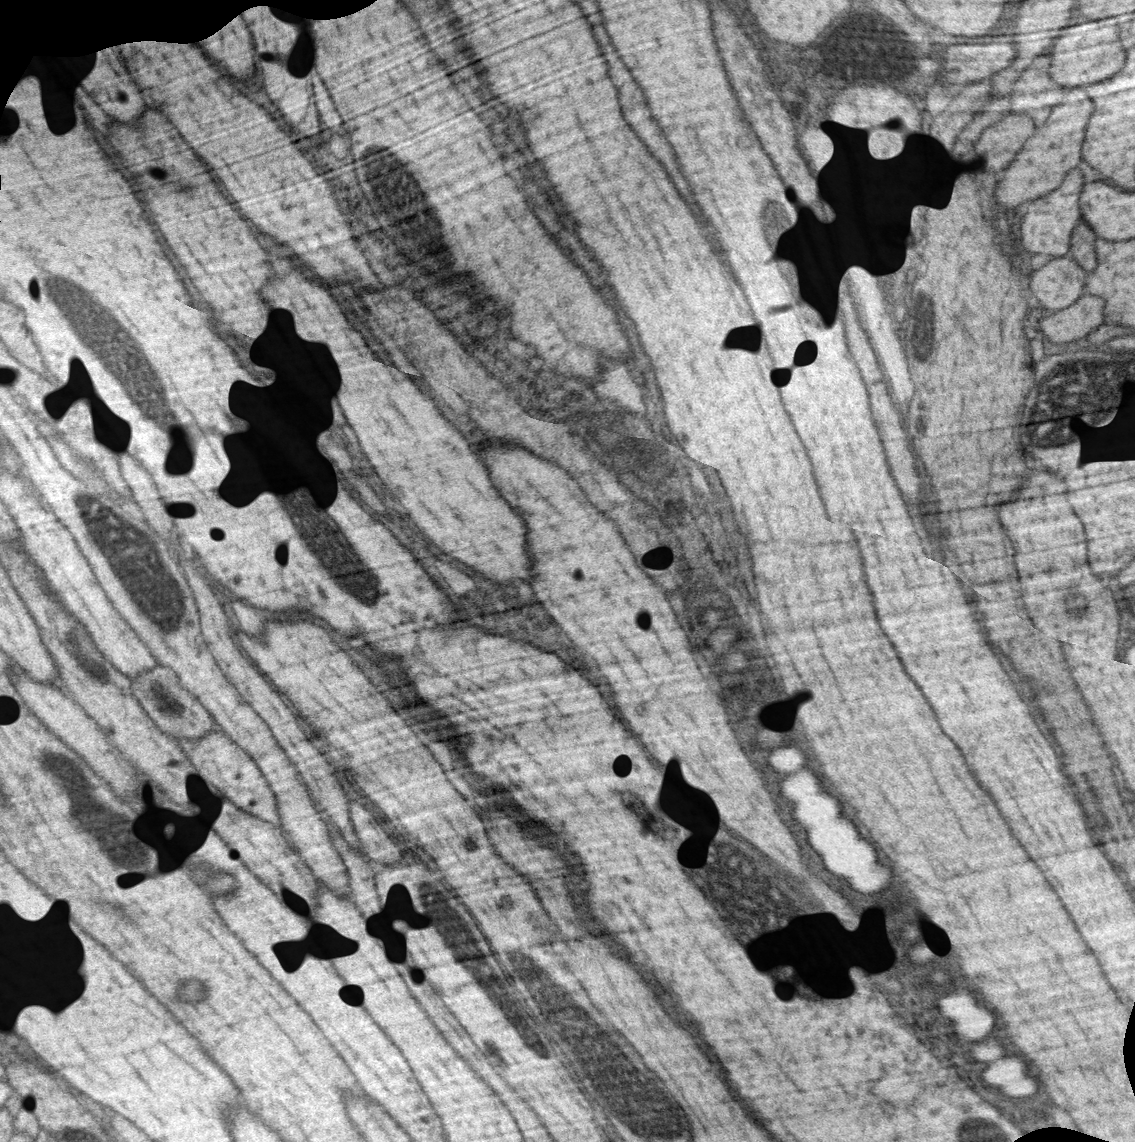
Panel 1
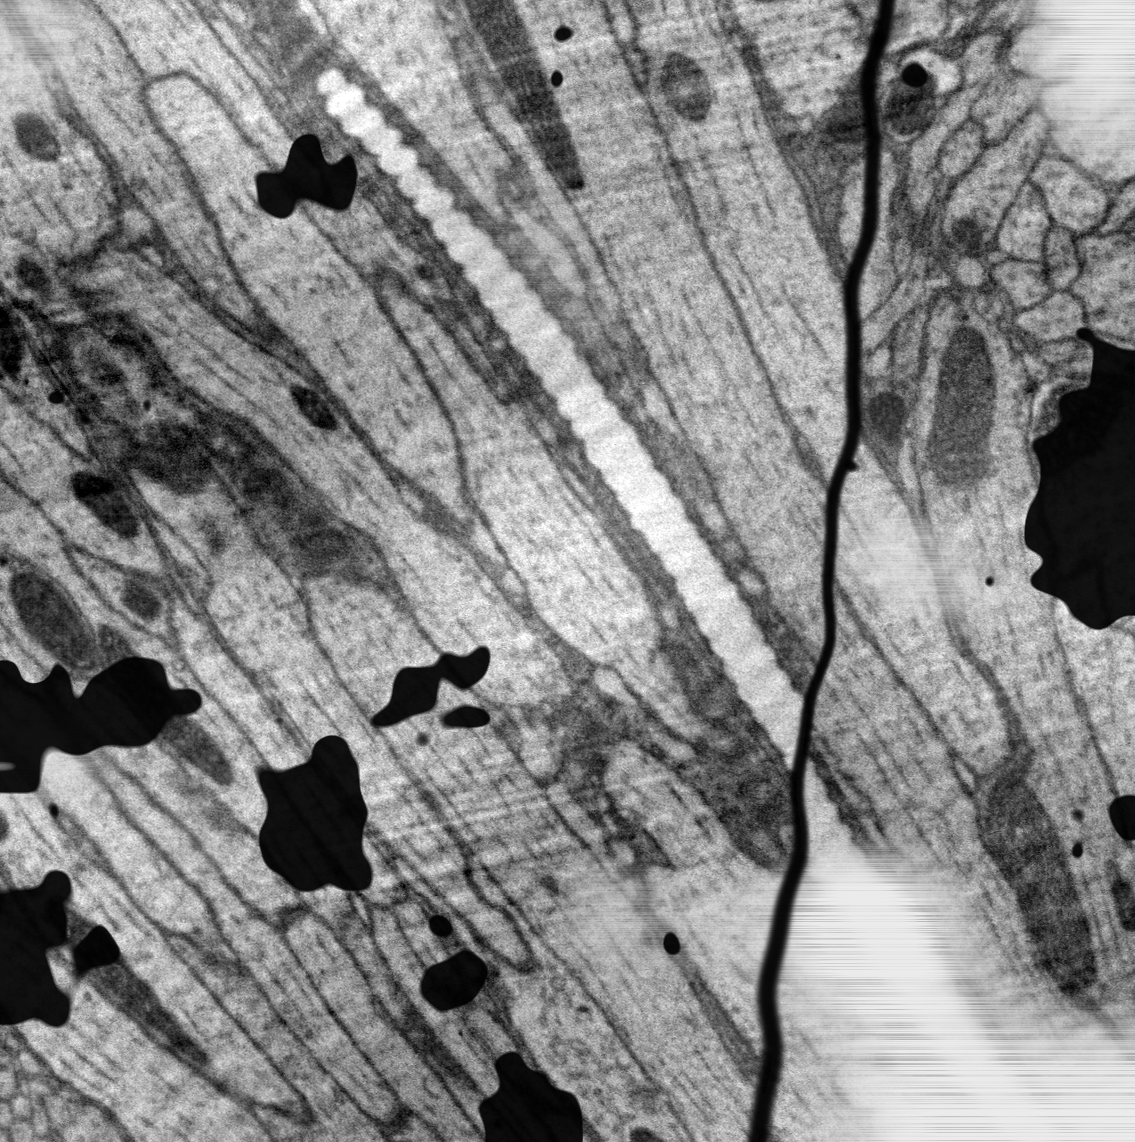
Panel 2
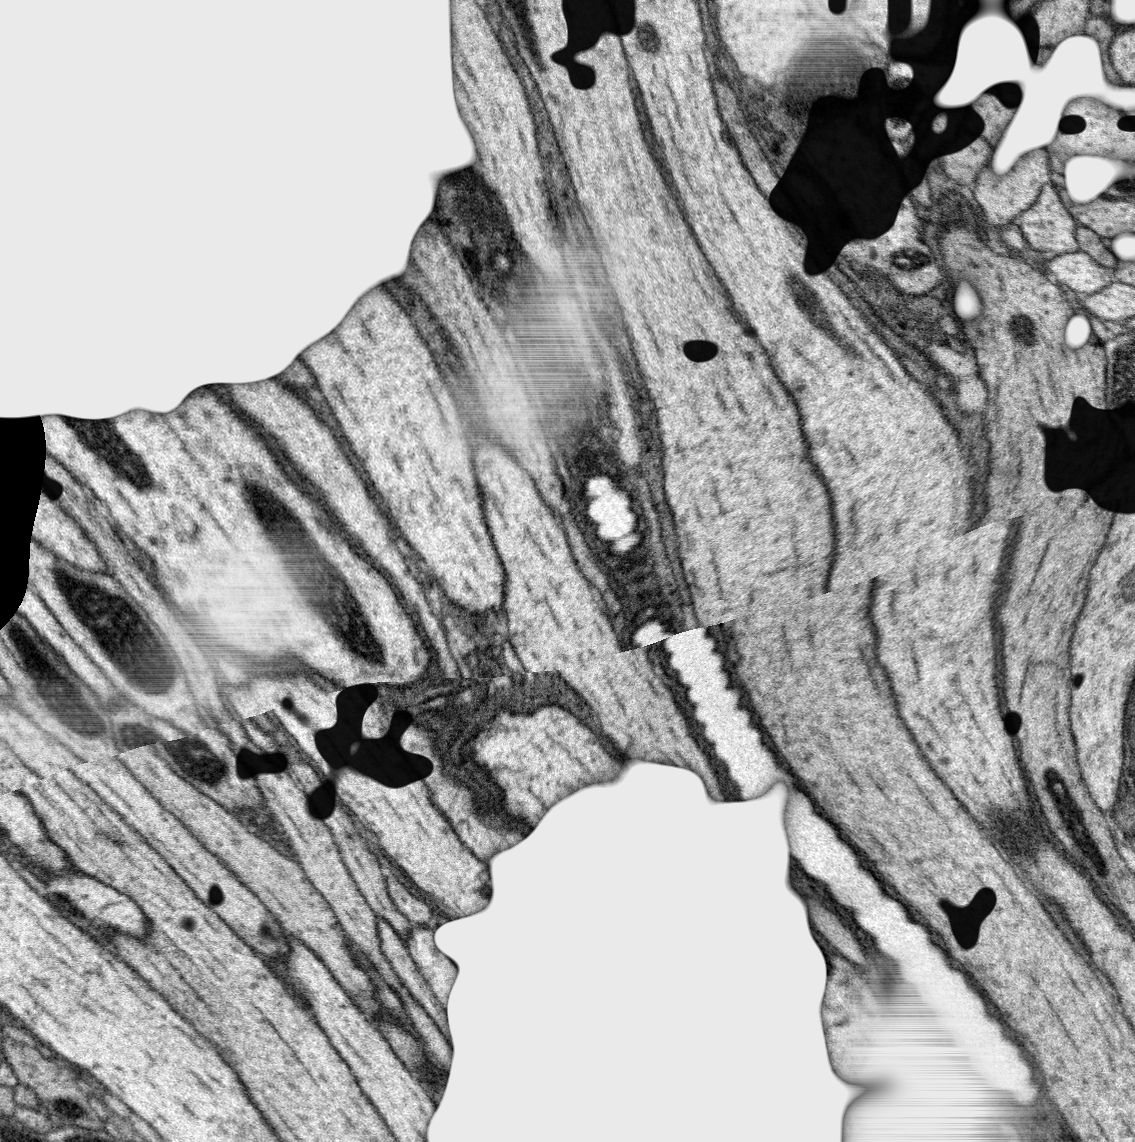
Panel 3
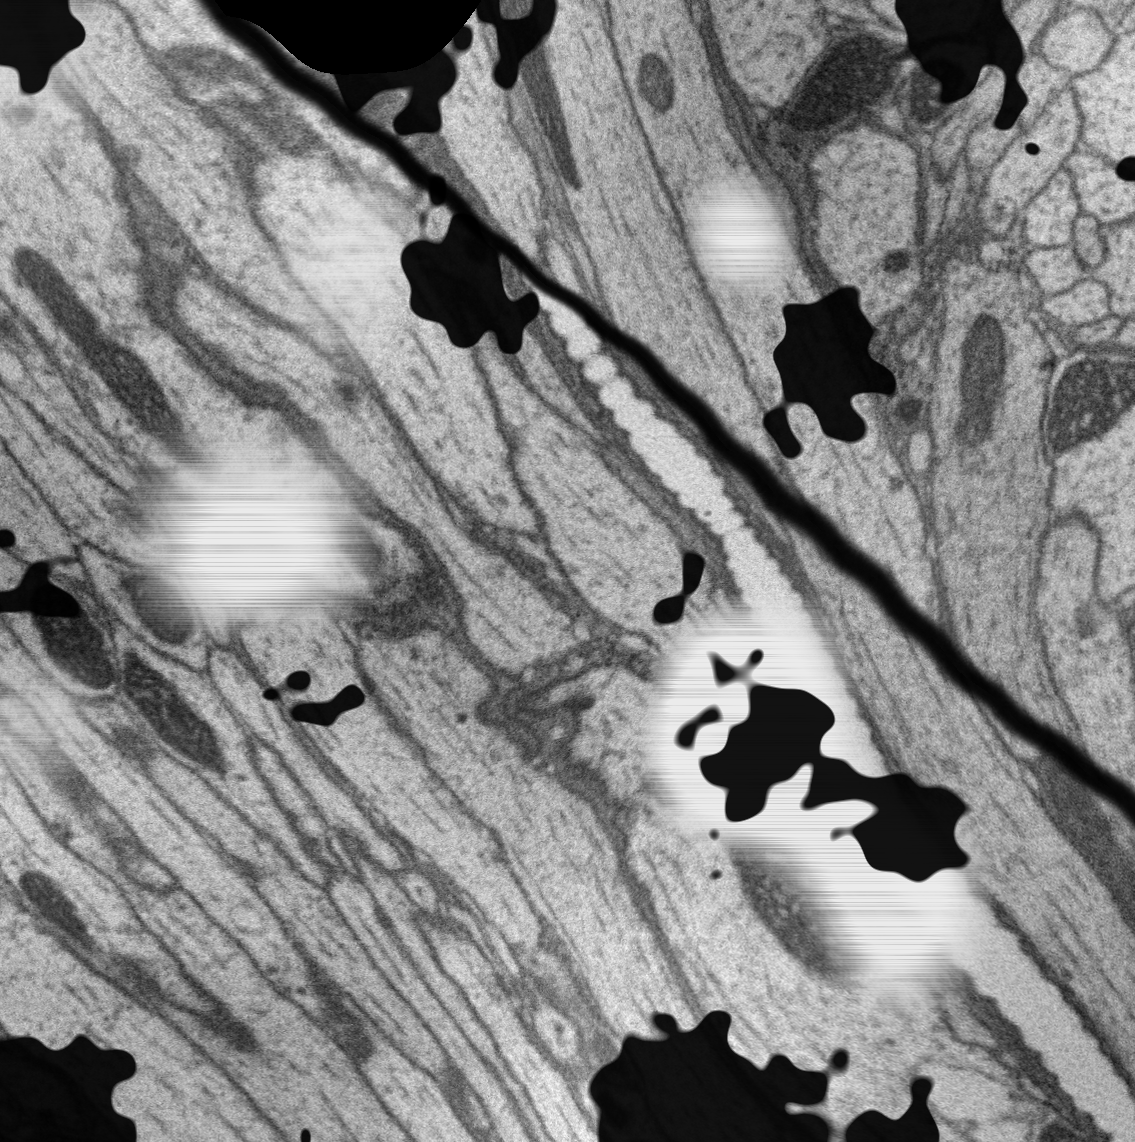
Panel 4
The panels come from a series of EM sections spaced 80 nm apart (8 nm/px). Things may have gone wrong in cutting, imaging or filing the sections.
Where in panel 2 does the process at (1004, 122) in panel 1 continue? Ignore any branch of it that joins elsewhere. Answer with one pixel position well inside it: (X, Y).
(960, 152)

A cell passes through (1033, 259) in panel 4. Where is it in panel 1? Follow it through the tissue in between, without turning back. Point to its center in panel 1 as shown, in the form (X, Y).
(1058, 284)

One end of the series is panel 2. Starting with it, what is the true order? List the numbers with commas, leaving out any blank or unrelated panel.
2, 4, 3, 1

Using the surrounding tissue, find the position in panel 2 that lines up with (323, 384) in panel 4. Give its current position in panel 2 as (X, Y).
(286, 393)

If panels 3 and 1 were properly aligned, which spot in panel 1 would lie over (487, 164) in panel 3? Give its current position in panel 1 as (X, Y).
(444, 207)

